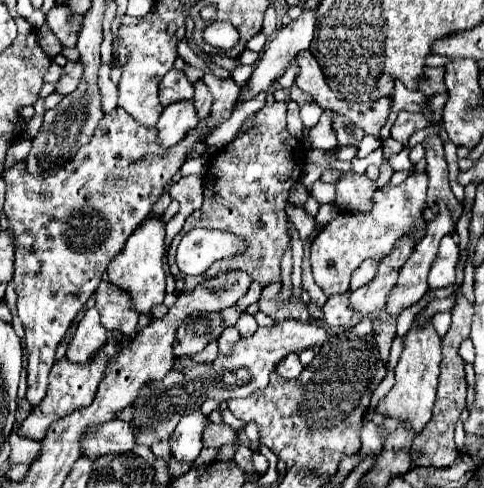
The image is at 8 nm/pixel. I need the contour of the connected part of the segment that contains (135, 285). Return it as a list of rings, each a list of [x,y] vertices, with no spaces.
[[[147,219],[141,223],[135,233],[129,237],[121,253],[111,261],[107,273],[109,281],[117,285],[123,293],[127,293],[133,301],[133,309],[139,315],[153,317],[153,305],[161,305],[165,297],[165,269],[163,269],[163,255],[165,255],[165,221],[163,219]]]

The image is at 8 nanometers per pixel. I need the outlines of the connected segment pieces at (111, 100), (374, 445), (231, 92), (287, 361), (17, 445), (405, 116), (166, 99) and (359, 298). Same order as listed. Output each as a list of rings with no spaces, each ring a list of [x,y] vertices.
[[[103,63],[99,67],[99,89],[101,89],[101,97],[103,97],[103,111],[109,113],[117,107],[117,85],[109,79],[111,73],[111,65]]]
[[[367,421],[361,429],[361,459],[369,455],[377,455],[381,451],[381,437],[375,423]]]
[[[205,71],[205,83],[209,87],[209,91],[213,93],[213,107],[211,107],[211,115],[209,117],[217,117],[217,125],[219,127],[221,121],[229,119],[231,111],[233,111],[233,101],[237,101],[237,93],[239,87],[233,83],[233,79],[227,81],[217,81],[215,77],[209,77]]]
[[[297,353],[287,355],[287,357],[277,365],[277,369],[275,369],[275,373],[281,375],[281,377],[285,377],[285,379],[293,379],[293,377],[297,377],[301,371],[303,371],[303,365],[301,365]]]
[[[11,433],[9,445],[11,445],[9,463],[31,465],[37,459],[37,453],[41,453],[41,443],[39,441],[23,439],[23,437],[19,437],[19,433]]]
[[[405,111],[405,113],[399,113],[399,115],[397,115],[397,121],[393,123],[391,137],[393,137],[395,141],[401,141],[403,145],[407,145],[409,137],[411,137],[415,131],[419,131],[419,129],[423,129],[423,127],[427,127],[427,125],[431,125],[431,121],[429,121],[423,113],[409,113],[409,111]]]
[[[171,69],[159,85],[159,99],[161,99],[163,107],[177,103],[177,101],[191,101],[193,99],[193,85],[187,81],[185,73]]]
[[[395,271],[389,275],[383,275],[383,277],[375,277],[369,285],[365,285],[365,287],[361,287],[349,295],[351,309],[361,313],[361,315],[375,313],[375,311],[383,309],[387,293],[393,289],[395,281],[397,281]]]

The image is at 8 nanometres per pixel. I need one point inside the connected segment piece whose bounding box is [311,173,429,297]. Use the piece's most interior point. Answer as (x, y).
(345, 242)

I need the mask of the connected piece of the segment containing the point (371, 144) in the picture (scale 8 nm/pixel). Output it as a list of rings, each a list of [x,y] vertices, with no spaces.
[[[365,135],[361,145],[359,145],[359,153],[357,157],[367,157],[371,151],[375,149],[381,149],[383,147],[383,139],[381,137],[371,137],[371,135]]]

